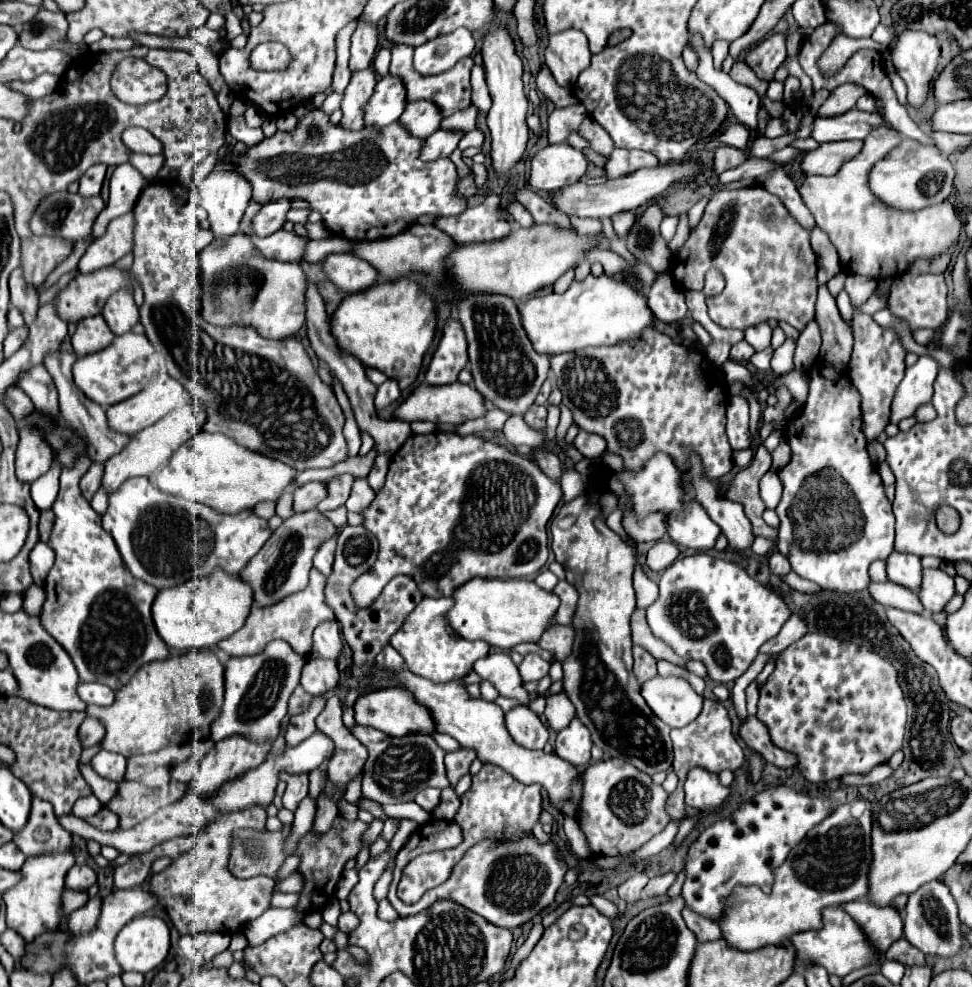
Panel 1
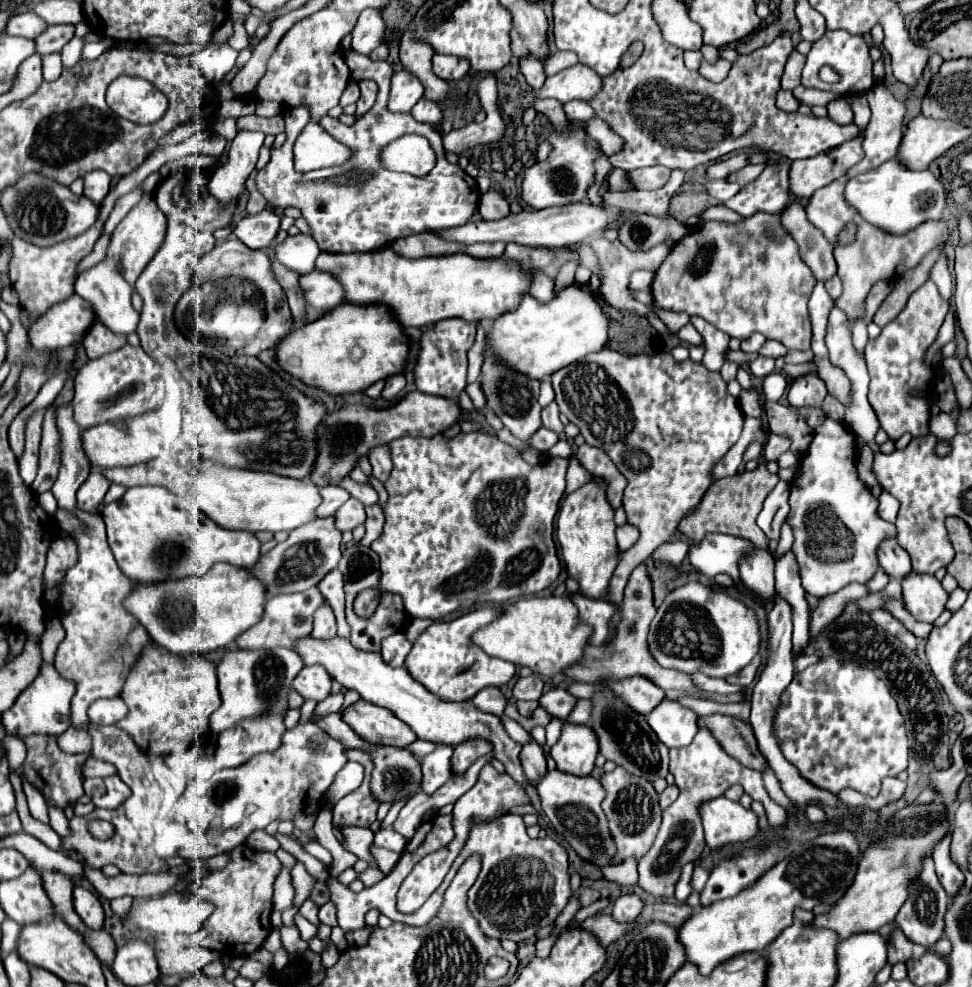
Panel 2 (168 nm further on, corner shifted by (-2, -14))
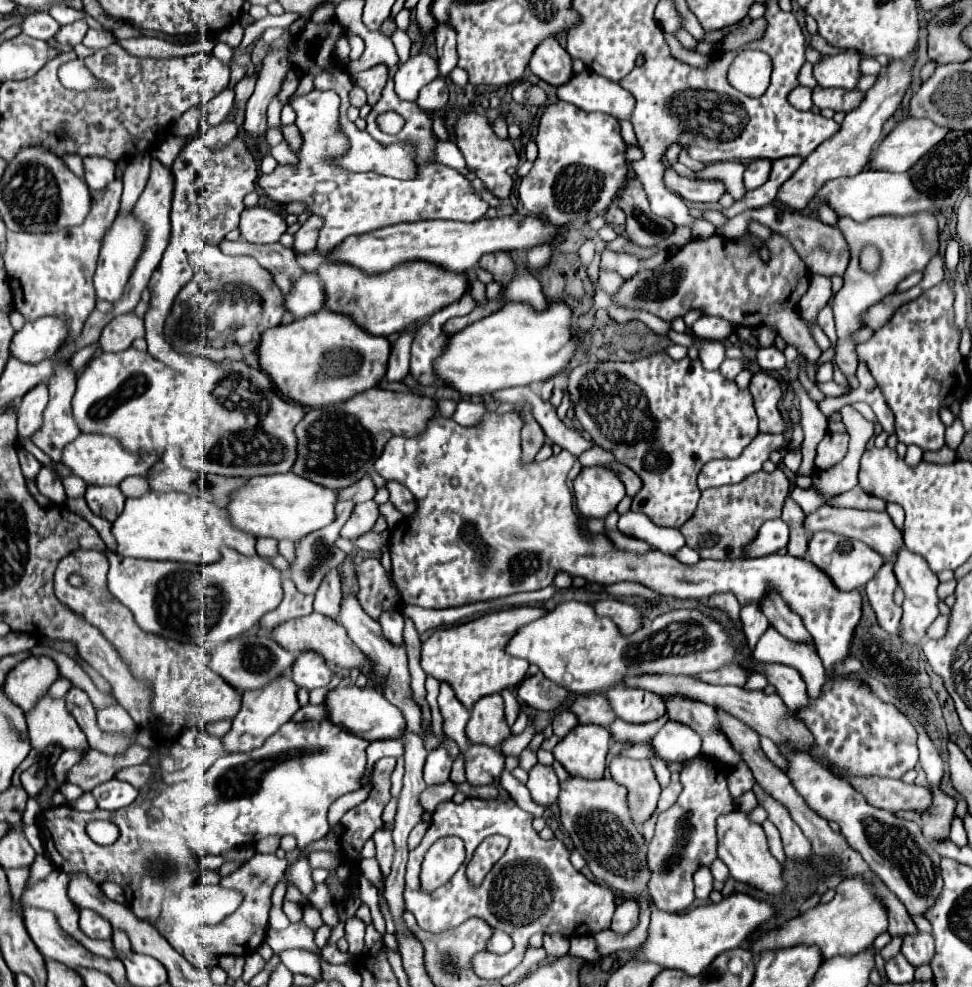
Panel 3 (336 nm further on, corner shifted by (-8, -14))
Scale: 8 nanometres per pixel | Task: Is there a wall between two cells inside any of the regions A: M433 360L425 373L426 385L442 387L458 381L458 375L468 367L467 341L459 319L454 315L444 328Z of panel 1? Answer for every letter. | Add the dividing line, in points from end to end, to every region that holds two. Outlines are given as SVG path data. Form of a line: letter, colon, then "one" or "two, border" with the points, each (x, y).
A: one

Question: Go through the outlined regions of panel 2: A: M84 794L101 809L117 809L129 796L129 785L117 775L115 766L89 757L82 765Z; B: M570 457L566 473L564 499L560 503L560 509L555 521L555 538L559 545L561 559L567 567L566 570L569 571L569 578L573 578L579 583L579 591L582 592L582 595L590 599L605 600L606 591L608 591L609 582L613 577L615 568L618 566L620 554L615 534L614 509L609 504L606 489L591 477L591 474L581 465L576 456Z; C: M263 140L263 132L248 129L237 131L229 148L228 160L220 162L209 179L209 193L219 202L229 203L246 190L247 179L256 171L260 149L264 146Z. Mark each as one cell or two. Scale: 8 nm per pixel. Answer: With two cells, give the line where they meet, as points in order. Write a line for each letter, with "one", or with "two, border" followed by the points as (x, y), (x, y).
A: two, border (116, 775), (101, 777), (86, 779)
B: two, border (593, 478), (578, 487), (564, 495)
C: one

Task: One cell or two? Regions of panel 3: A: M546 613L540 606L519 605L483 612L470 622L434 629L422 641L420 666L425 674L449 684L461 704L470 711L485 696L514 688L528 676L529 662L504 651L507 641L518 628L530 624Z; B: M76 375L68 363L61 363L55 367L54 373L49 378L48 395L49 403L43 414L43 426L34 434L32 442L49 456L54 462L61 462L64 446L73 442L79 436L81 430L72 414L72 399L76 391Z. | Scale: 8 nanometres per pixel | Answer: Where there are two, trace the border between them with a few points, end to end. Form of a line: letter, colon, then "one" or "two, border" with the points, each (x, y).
A: one
B: one

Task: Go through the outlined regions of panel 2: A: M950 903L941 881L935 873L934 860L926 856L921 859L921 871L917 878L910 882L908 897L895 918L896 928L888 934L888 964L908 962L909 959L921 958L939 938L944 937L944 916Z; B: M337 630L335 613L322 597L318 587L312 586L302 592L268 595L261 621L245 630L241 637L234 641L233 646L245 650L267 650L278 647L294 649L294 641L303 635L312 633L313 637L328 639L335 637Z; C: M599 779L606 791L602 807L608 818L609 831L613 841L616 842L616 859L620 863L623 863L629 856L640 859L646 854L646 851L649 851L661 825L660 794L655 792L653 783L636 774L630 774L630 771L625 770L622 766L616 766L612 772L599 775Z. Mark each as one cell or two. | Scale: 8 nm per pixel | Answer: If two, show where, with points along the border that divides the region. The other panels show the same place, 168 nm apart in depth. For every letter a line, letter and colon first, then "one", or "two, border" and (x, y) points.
A: two, border (897, 925), (913, 941), (928, 948)
B: two, border (325, 602), (312, 614), (312, 632)
C: one

